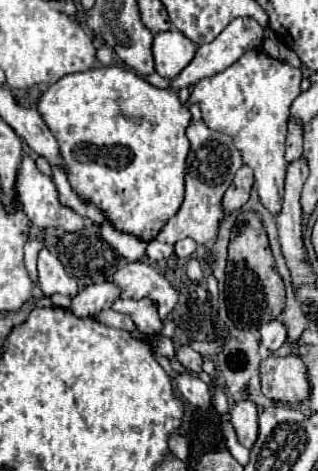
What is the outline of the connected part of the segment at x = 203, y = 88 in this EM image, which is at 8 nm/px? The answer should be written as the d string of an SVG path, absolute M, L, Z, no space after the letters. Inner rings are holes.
M251 50L231 68L199 80L187 100L187 106L193 102L201 106L203 120L211 130L229 134L233 138L243 162L255 170L261 204L275 216L281 212L283 204L287 118L293 100L301 94L301 80L301 70L275 60L261 50Z

